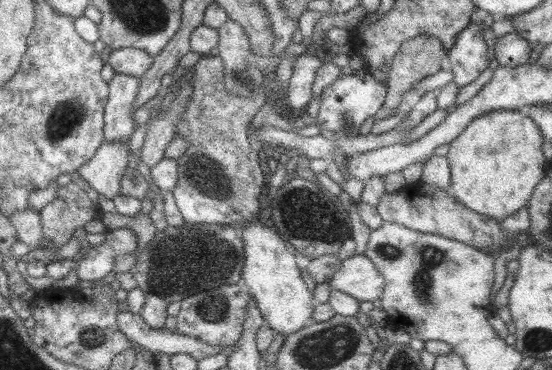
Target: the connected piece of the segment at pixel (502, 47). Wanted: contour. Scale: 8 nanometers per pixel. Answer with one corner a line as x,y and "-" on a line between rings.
517,32
508,33
501,36
495,46
495,60
499,66
520,66
529,60
531,48
522,35

